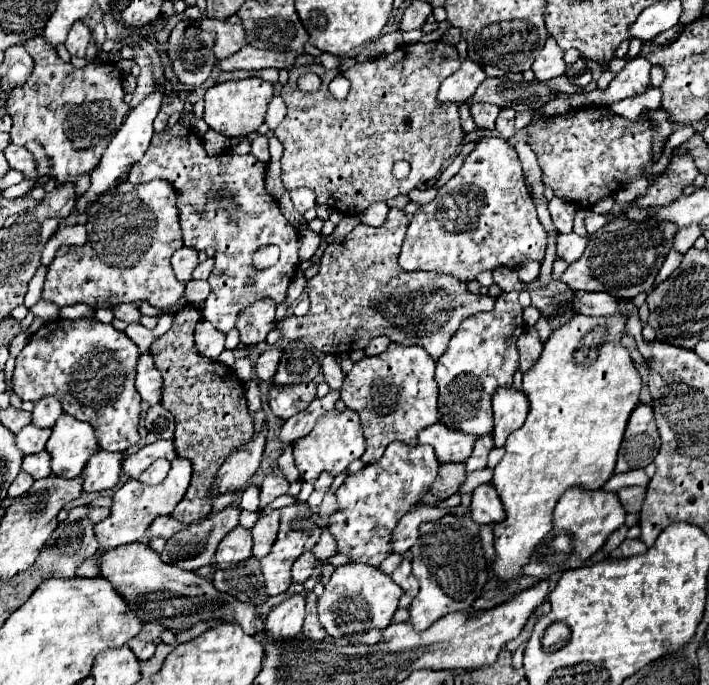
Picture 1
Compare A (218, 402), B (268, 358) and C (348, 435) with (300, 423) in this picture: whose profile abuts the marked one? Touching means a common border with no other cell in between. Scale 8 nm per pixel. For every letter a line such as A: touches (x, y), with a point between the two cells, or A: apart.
A: apart
B: apart
C: touches (313, 426)

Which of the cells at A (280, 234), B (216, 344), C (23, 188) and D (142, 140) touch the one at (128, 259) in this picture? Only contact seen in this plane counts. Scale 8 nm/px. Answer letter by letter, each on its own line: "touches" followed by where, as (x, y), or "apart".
A: touches (175, 202)
B: apart
C: apart
D: touches (103, 194)

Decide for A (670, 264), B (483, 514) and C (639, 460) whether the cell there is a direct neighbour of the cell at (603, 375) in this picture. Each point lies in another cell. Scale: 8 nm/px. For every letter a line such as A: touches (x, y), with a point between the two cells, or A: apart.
A: apart
B: touches (502, 505)
C: touches (623, 438)

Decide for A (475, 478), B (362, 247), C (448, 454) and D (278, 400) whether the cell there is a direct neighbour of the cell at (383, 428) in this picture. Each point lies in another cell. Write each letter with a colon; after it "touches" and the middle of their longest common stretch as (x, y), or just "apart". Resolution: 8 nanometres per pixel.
A: apart
B: touches (418, 346)
C: touches (425, 428)
D: apart

